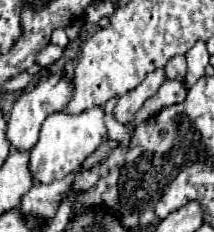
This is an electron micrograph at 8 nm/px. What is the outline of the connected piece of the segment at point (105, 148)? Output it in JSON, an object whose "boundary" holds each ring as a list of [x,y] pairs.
{"boundary":[[[105,141],[93,155],[89,155],[85,161],[83,161],[83,167],[93,167],[95,163],[99,163],[101,159],[105,159],[105,155],[113,149],[113,147],[117,147],[119,143],[117,141]]]}

